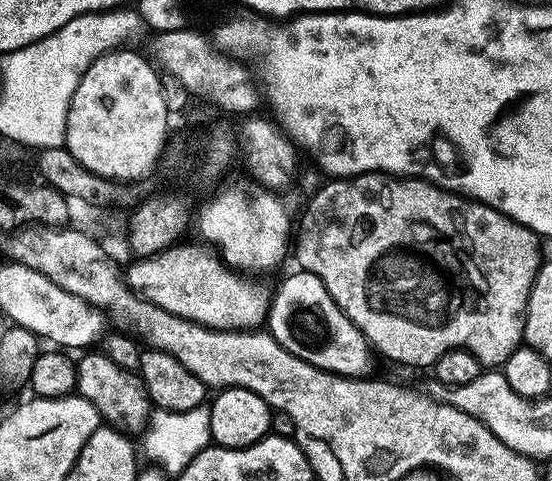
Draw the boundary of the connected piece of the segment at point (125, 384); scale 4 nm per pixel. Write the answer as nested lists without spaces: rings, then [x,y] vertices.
[[[104,353],[97,354],[86,355],[82,360],[77,360],[77,394],[83,395],[98,410],[103,424],[112,426],[130,437],[145,432],[152,414],[152,404],[145,385],[135,372],[116,365]]]

